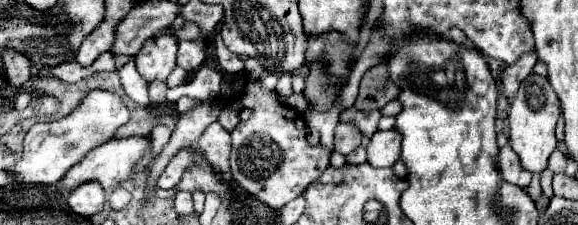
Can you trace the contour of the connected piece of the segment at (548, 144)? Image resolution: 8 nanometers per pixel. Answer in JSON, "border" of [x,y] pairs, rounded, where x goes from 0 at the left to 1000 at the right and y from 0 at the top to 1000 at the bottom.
{"border":[[[913,333],[907,369],[900,369],[900,396],[882,467],[882,644],[896,680],[900,716],[907,716],[907,742],[920,769],[934,769],[945,751],[952,680],[962,662],[962,609],[958,564],[969,520],[969,449],[962,413],[955,404],[952,369],[938,333]]]}

